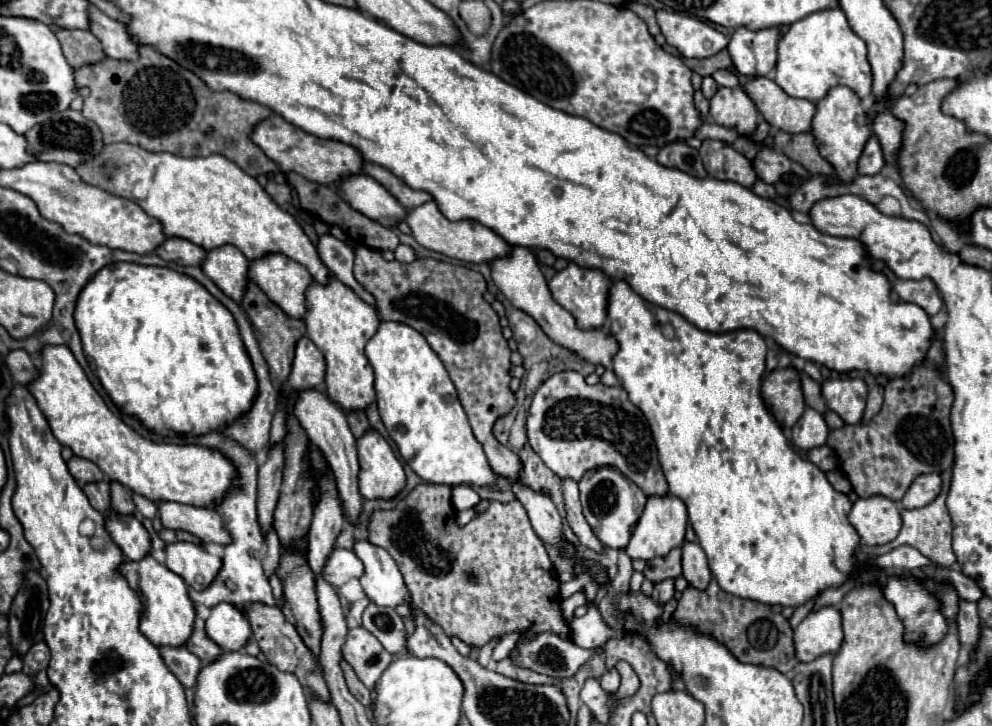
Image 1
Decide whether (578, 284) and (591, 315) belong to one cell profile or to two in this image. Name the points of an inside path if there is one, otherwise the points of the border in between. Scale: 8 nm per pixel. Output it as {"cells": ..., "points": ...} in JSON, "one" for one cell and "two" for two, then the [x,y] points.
{"cells":"one","points":[[585,299]]}

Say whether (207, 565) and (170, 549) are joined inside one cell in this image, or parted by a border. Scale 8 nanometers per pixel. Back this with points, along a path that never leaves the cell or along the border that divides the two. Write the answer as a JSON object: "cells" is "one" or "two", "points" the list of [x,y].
{"cells":"one","points":[[201,561],[182,550]]}

